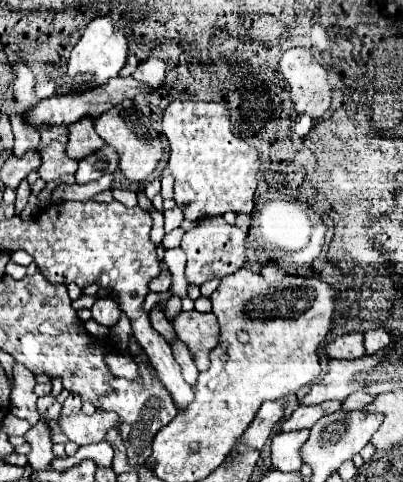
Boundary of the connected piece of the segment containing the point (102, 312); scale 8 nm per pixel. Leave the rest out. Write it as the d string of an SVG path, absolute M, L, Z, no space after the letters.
M97 299L95 305L91 307L91 313L93 313L93 319L105 327L113 327L121 317L121 309L111 299Z

